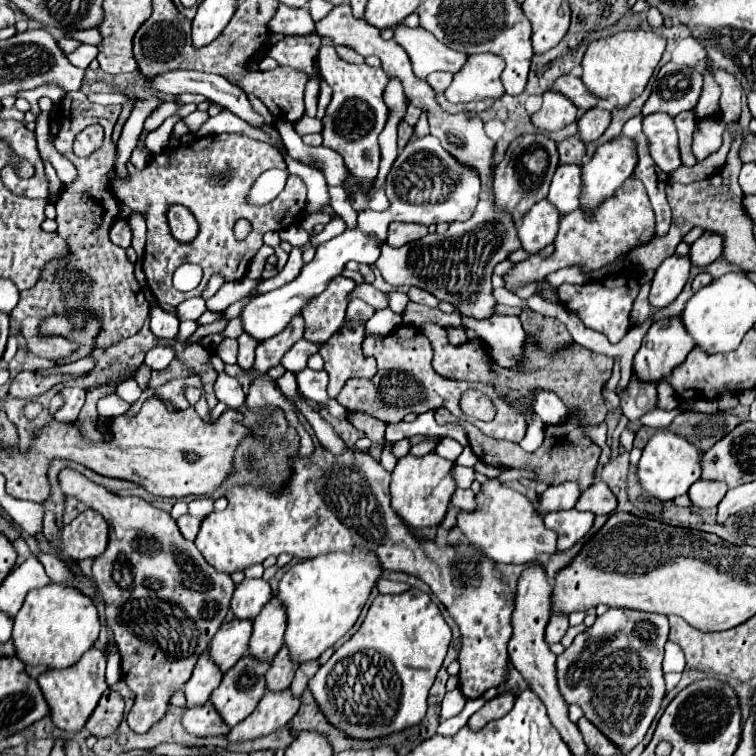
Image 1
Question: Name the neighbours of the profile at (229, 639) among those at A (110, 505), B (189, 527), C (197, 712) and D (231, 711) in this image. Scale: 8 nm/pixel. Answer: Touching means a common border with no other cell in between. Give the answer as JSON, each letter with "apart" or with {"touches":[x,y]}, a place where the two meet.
{"A":{"touches":[214,635]},"B":"apart","C":"apart","D":{"touches":[235,662]}}

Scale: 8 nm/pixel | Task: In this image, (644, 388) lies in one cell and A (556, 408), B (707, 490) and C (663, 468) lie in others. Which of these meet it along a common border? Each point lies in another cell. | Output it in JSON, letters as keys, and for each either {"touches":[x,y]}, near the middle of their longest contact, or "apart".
{"A":"apart","B":"apart","C":"apart"}

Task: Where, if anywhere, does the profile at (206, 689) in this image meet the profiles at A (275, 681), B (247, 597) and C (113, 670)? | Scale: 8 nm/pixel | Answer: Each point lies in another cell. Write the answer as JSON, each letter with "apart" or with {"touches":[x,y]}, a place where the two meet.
{"A":"apart","B":"apart","C":"apart"}

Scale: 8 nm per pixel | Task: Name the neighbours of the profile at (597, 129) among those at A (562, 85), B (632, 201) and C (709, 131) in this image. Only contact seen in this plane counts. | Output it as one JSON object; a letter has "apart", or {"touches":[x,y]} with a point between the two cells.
{"A":{"touches":[587,110]},"B":"apart","C":"apart"}

